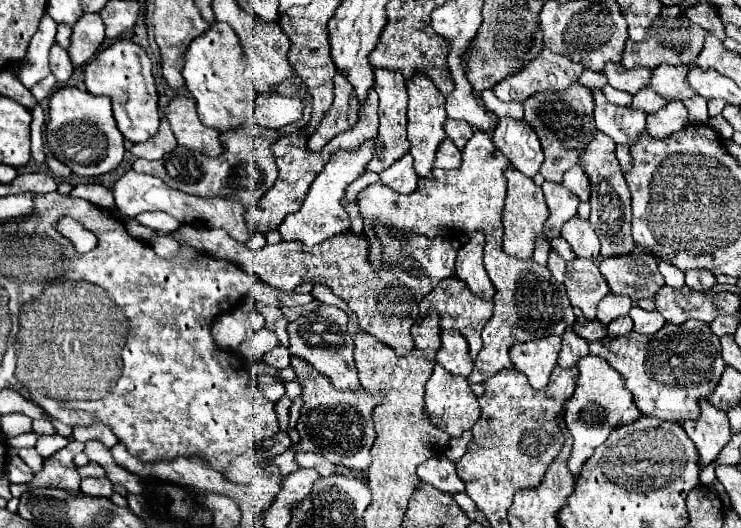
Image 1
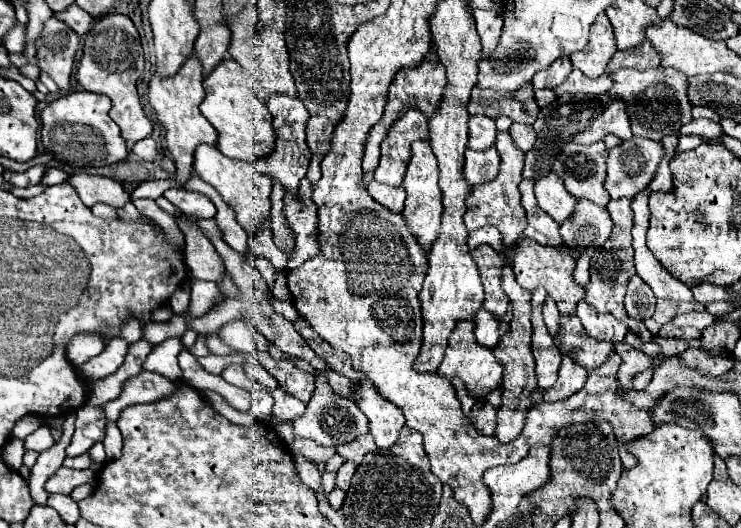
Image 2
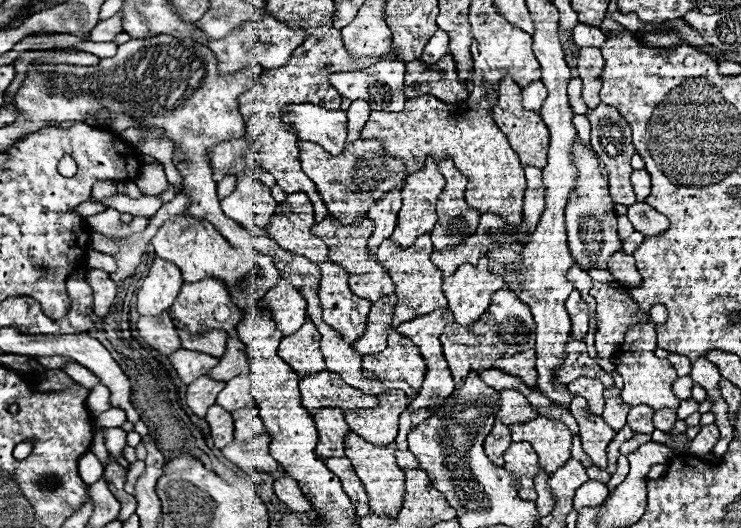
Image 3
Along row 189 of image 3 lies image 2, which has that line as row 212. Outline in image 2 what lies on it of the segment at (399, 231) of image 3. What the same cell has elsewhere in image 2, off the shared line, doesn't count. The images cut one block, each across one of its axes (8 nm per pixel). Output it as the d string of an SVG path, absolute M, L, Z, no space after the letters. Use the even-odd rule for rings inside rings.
M416 140L412 144L412 160L408 164L406 170L406 178L404 178L404 190L406 190L406 208L404 208L404 218L408 222L408 228L412 230L412 234L416 236L416 240L420 240L420 244L428 250L430 244L434 242L434 238L438 236L440 224L442 224L442 196L440 196L440 188L438 188L438 166L434 160L434 154L430 150L428 140Z

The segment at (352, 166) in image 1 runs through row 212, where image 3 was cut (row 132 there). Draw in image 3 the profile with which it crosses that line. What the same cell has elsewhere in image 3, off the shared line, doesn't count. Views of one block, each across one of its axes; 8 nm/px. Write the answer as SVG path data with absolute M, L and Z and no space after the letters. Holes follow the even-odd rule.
M290 104L282 108L282 122L298 134L298 140L316 142L330 154L340 154L346 144L346 112L326 110L314 104Z

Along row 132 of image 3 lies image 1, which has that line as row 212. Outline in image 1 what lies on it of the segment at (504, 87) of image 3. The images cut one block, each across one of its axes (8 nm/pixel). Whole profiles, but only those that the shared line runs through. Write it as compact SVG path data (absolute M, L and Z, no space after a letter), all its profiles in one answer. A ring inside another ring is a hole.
M508 168L506 170L506 180L508 180L508 194L506 194L506 206L504 206L504 252L514 258L532 258L532 252L536 248L538 238L544 236L544 222L548 216L548 208L542 196L542 188L538 188L532 178L518 174L516 170Z

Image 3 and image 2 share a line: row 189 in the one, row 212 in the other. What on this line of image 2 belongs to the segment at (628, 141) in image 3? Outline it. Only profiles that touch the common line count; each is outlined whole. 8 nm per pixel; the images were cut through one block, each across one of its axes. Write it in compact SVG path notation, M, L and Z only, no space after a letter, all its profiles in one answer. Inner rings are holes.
M610 200L608 202L608 212L610 212L610 218L614 222L612 226L612 234L610 238L602 244L602 248L598 248L594 254L592 254L592 262L590 262L590 282L586 284L586 302L592 304L598 312L608 312L612 316L616 316L618 320L622 320L628 330L636 332L640 338L648 340L648 330L644 326L644 322L640 320L634 320L626 314L624 310L624 294L626 294L626 286L628 286L628 280L636 274L636 268L634 268L634 252L632 252L632 236L630 236L630 224L632 224L632 210L630 210L630 200Z

